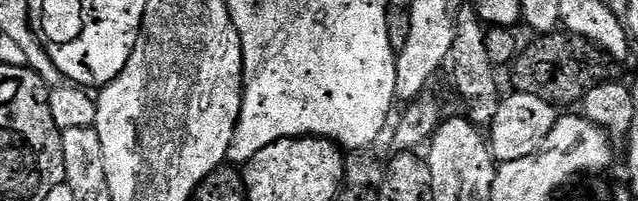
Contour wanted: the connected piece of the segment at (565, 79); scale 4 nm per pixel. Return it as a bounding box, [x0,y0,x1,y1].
[509,29,611,109]

